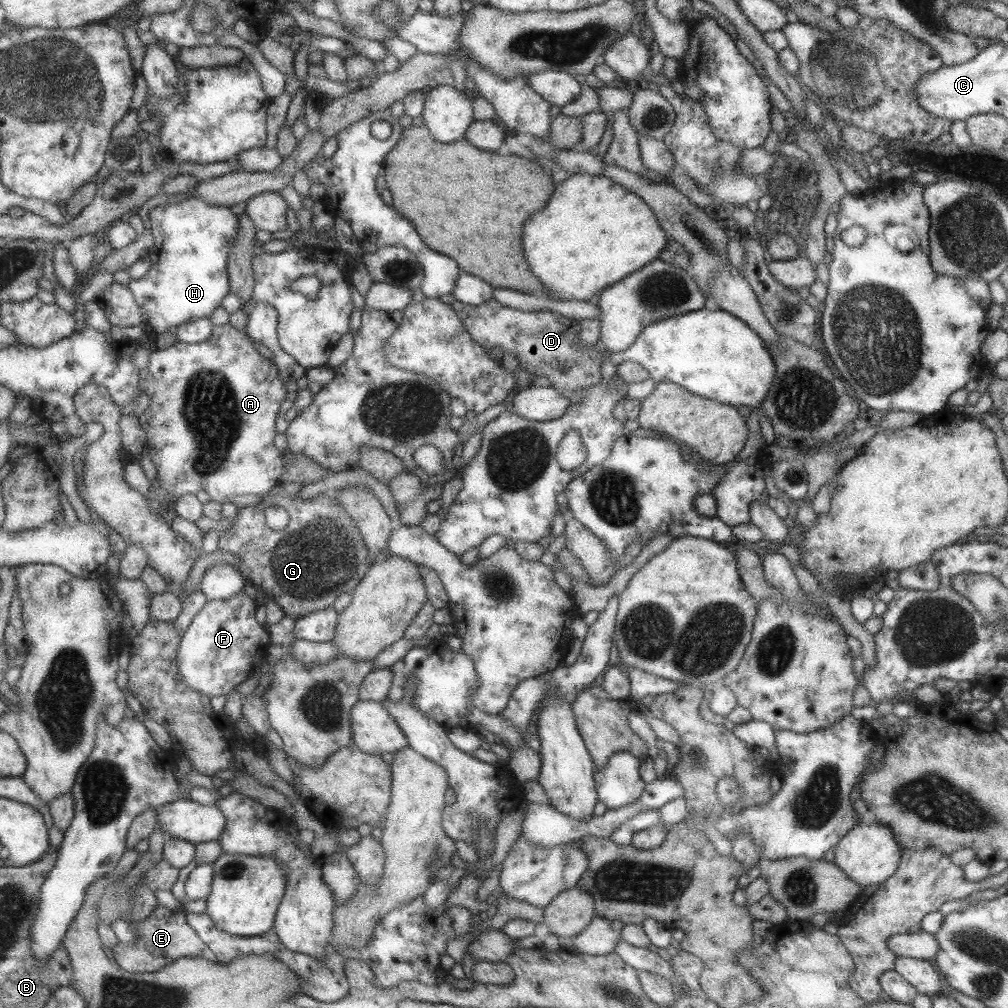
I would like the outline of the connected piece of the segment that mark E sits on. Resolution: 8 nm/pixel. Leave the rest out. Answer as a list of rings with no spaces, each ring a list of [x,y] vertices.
[[[155,902],[152,905],[152,910],[153,912],[145,920],[132,922],[135,925],[132,943],[117,941],[113,946],[113,960],[119,969],[127,972],[155,972],[182,957],[201,958],[218,963],[215,954],[187,925],[185,911],[174,912]]]

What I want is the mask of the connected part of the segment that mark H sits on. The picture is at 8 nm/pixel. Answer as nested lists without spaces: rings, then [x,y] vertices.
[[[189,196],[181,202],[165,202],[161,205],[157,205],[149,211],[149,226],[151,226],[151,233],[154,240],[154,249],[151,253],[152,260],[147,273],[138,279],[130,279],[126,284],[126,287],[132,292],[135,302],[139,305],[142,322],[144,324],[144,334],[148,336],[155,337],[159,342],[162,340],[167,340],[172,337],[175,329],[187,322],[188,320],[197,320],[198,318],[208,317],[215,308],[220,304],[220,300],[230,291],[228,287],[228,274],[226,271],[226,260],[228,255],[228,250],[234,236],[236,235],[236,226],[238,216],[233,214],[228,206],[216,205],[211,203],[206,203],[199,197]]]

